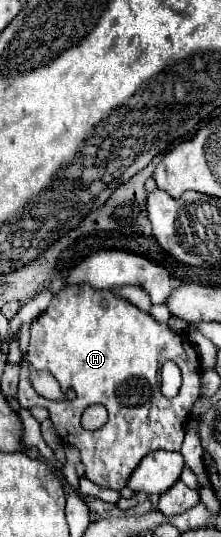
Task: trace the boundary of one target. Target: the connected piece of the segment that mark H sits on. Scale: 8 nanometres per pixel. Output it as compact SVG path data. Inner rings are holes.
M65 287L61 289L47 311L33 321L31 325L31 341L27 347L27 361L35 369L47 369L53 373L53 377L59 381L61 391L67 393L73 389L75 397L73 399L63 399L63 401L49 401L33 393L33 387L29 385L27 379L27 369L21 371L19 377L19 403L21 407L33 407L41 405L49 411L59 411L57 415L49 415L53 421L53 427L57 429L59 437L63 443L79 449L81 463L85 465L85 477L101 487L109 489L123 489L129 475L133 469L139 465L139 461L157 449L167 449L167 451L179 451L183 437L185 437L185 423L189 419L191 407L195 399L199 397L199 359L195 349L191 347L189 339L179 333L171 333L167 325L157 323L149 313L143 313L135 305L131 305L125 299L115 297L111 291L97 293L97 289L73 289ZM166 361L173 361L181 369L181 391L177 397L167 399L161 392L161 368ZM89 405L103 405L109 411L109 421L103 425L103 429L97 431L87 431L81 427L81 415Z

